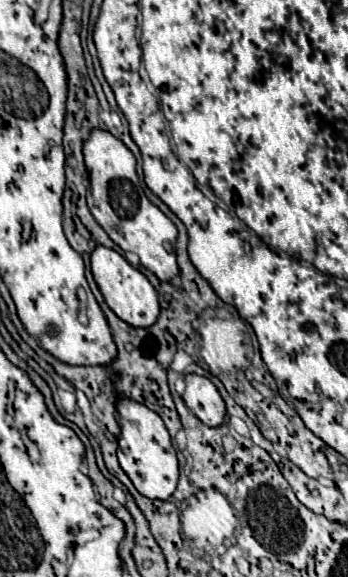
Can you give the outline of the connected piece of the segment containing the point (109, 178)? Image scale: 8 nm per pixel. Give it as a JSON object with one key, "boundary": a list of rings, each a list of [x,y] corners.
{"boundary":[[[92,131],[84,143],[84,161],[86,169],[90,175],[90,189],[88,189],[88,207],[98,221],[98,225],[110,235],[110,239],[122,249],[122,251],[132,251],[138,255],[140,263],[152,271],[160,281],[172,281],[174,277],[180,275],[178,263],[176,263],[176,225],[156,207],[148,201],[146,195],[138,195],[136,189],[138,185],[134,181],[140,181],[136,175],[136,159],[132,151],[114,135],[108,131]]]}

